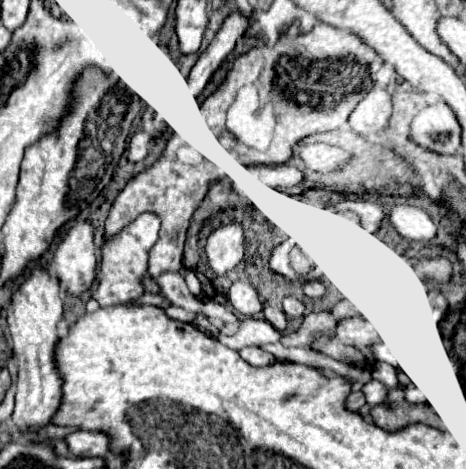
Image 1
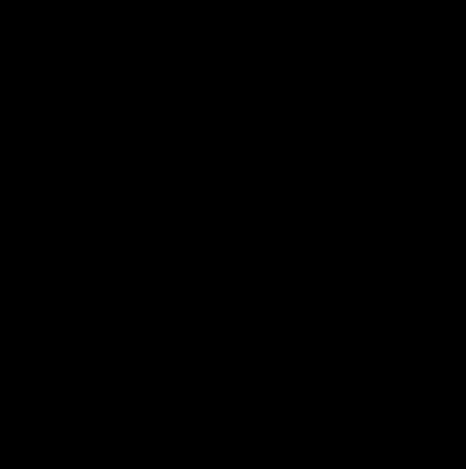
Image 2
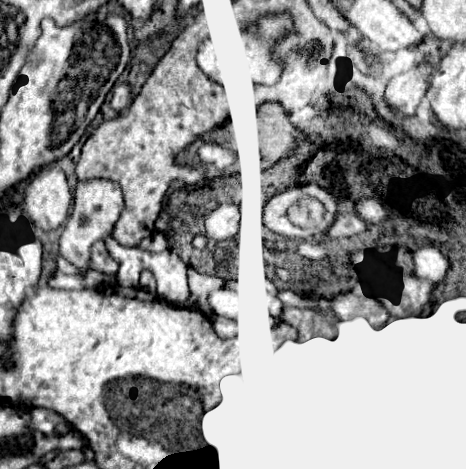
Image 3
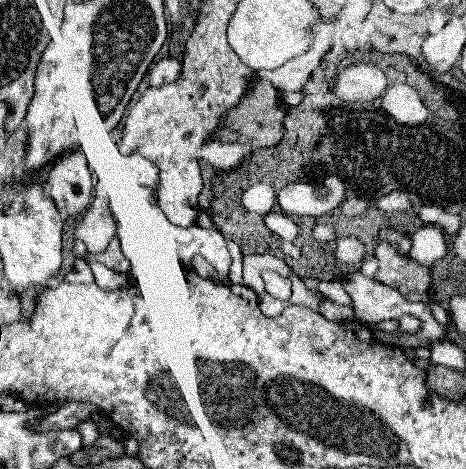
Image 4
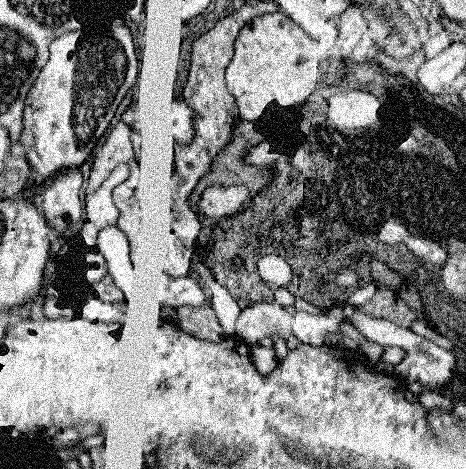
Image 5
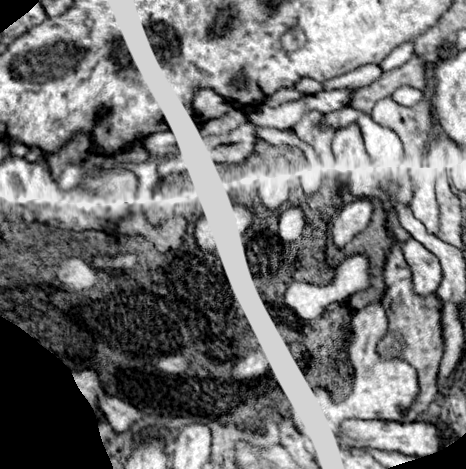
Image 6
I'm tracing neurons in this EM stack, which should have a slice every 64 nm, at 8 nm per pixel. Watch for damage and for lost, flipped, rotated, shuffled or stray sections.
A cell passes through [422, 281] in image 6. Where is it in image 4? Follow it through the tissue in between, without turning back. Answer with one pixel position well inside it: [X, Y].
[166, 71]

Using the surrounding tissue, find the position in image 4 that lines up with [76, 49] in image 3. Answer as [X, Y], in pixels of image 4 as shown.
[103, 36]

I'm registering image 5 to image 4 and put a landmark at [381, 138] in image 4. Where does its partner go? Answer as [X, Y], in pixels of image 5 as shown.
[378, 167]

